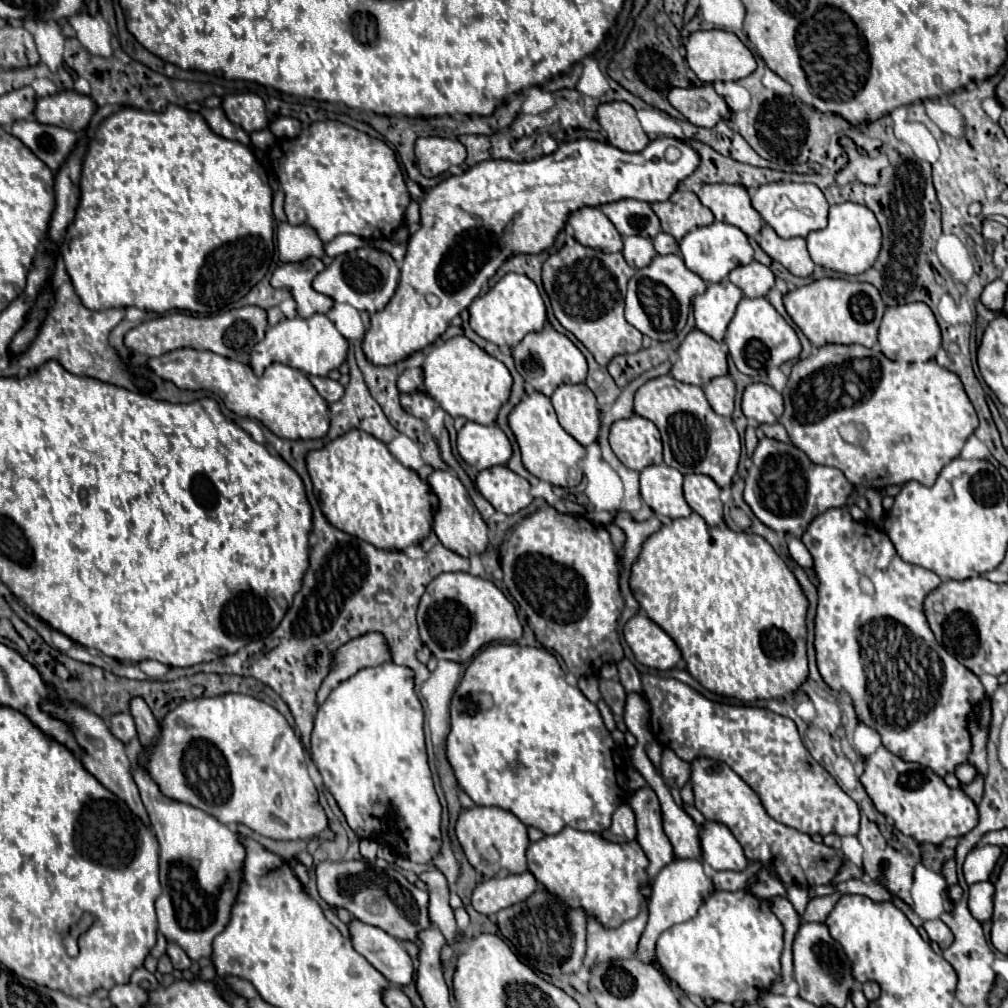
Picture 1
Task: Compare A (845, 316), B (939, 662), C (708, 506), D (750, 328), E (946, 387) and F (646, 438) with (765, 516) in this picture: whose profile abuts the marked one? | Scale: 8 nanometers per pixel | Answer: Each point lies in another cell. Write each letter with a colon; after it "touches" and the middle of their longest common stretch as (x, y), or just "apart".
A: apart
B: touches (819, 514)
C: apart
D: apart
E: touches (823, 465)
F: apart

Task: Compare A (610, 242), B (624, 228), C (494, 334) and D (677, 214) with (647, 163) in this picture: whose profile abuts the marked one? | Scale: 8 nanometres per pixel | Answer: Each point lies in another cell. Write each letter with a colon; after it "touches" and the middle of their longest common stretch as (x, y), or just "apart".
A: touches (577, 209)
B: touches (625, 198)
C: touches (472, 301)
D: touches (663, 200)

